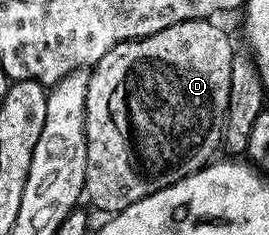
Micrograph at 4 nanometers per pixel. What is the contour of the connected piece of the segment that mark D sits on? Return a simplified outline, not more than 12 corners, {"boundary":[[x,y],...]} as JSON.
{"boundary":[[210,19],[89,72],[85,198],[117,213],[196,173],[235,44]]}

